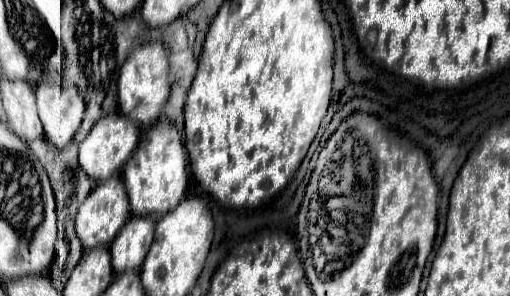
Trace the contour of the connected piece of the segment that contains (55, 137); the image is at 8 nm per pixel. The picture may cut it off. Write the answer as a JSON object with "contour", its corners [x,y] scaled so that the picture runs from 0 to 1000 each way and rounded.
{"contour":[[[90,274],[71,287],[71,334],[90,463],[114,503],[125,503],[161,416],[165,334],[149,294],[122,294]]]}

